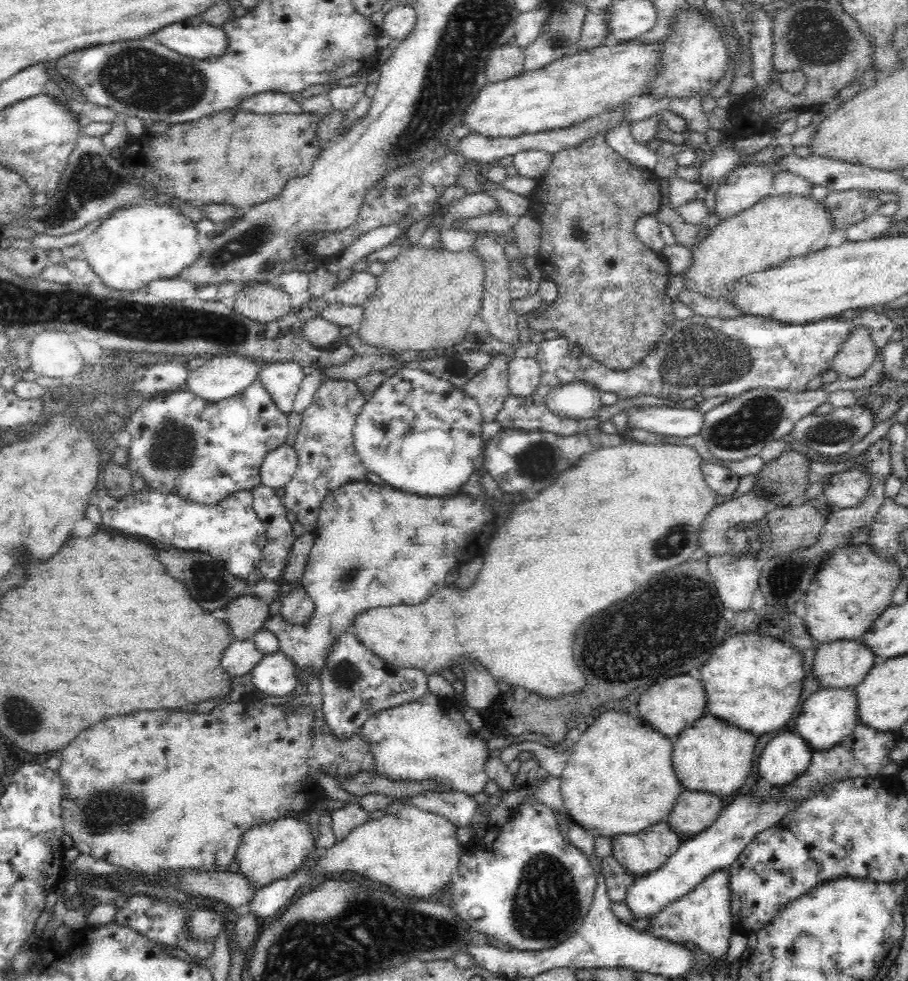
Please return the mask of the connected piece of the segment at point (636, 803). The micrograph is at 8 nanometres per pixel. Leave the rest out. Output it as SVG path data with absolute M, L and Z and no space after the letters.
M610 710L610 712L604 712L604 714L600 714L594 719L593 723L580 735L579 740L571 749L570 758L566 763L564 772L561 774L561 794L567 810L566 814L570 821L576 821L578 825L592 833L594 837L606 836L616 838L618 835L637 834L663 819L668 819L669 812L673 809L676 799L679 797L680 792L682 792L680 789L682 785L678 784L678 777L675 775L675 770L670 760L672 742L666 740L666 736L658 736L658 732L650 732L650 730L653 730L653 728L647 726L641 718L633 718L631 715L628 715L628 712L614 712L614 710Z

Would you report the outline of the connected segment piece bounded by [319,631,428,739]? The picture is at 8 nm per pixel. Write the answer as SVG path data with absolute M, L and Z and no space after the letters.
M354 631L340 635L331 646L319 678L326 724L338 739L349 739L370 715L399 704L416 702L428 691L428 679L421 670L388 664L366 648Z

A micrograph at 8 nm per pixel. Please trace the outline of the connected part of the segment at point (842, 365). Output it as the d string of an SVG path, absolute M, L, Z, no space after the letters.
M858 324L832 360L832 369L840 377L856 379L863 376L872 366L877 354L876 343L869 328Z

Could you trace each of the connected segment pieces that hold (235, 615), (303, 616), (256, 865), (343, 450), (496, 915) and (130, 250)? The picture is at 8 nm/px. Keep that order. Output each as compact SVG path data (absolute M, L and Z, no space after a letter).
M249 594L232 600L221 610L226 610L228 614L224 620L229 626L231 638L239 641L252 640L269 616L267 601Z
M294 584L285 589L279 614L289 625L306 625L314 612L314 603L303 585Z
M292 818L277 819L258 827L250 828L241 839L236 852L238 873L245 876L245 880L258 892L260 888L277 882L294 868L300 867L306 856L316 848L315 840L308 823Z
M323 381L313 396L312 404L301 414L301 427L293 446L299 460L297 472L283 487L282 499L287 510L297 514L297 520L308 533L314 533L322 501L329 492L347 483L366 480L368 471L355 449L353 430L367 400L355 382Z
M529 791L525 794L522 801L512 810L510 810L511 818L506 825L498 828L498 838L494 840L494 844L490 848L485 848L483 853L479 853L475 847L469 847L468 844L463 847L459 859L458 868L452 873L451 883L447 886L448 892L451 893L451 898L446 902L446 905L451 908L471 928L471 930L478 930L484 932L488 936L494 936L500 942L510 944L515 951L542 951L546 948L554 948L570 938L573 934L577 934L577 930L582 926L585 916L588 914L590 907L594 900L594 892L597 886L597 877L589 865L589 859L582 851L573 848L562 837L562 832L558 830L558 821L556 819L555 810L544 805L534 795L534 791Z
M150 199L133 207L116 211L95 231L80 242L90 268L99 276L99 282L111 289L134 292L153 280L172 278L201 254L195 223L176 207L161 206Z

